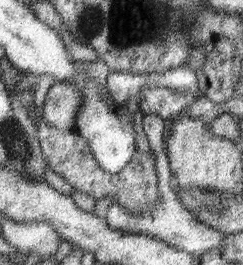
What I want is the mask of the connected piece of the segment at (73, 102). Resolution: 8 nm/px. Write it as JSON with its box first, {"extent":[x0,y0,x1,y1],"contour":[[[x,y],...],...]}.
{"extent":[42,82,82,129],"contour":[[[54,82],[45,97],[42,119],[58,129],[74,127],[80,108],[82,93],[78,85]]]}

